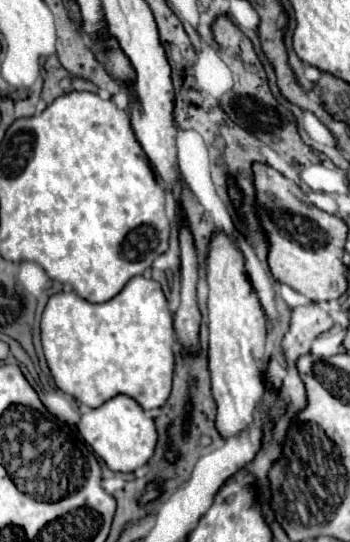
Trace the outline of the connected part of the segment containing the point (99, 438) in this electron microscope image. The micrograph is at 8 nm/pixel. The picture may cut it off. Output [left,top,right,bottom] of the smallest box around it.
[79,396,157,472]

